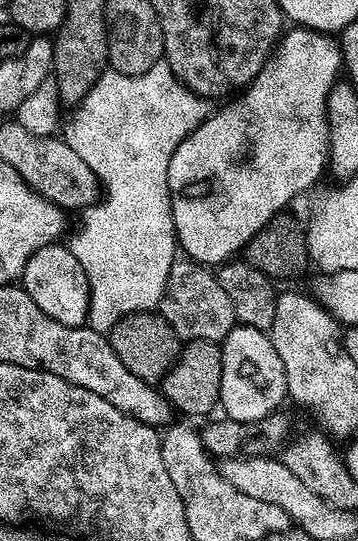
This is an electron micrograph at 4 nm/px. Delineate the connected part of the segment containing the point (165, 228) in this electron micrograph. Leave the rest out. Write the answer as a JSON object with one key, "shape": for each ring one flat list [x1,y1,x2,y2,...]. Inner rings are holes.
{"shape":[[161,60,144,71,144,75,135,77,113,71,99,73,98,82,90,88,90,94,73,110,74,118,66,133,64,129,64,139,68,147,72,147,72,151,76,151,76,155,80,155,80,159,84,159,84,163,98,176,104,190,104,200,97,206,98,213,86,211,81,214,82,226,74,242,68,245,80,267,84,267,84,275,90,284,88,325,97,333,109,334,111,327,130,313,159,308,166,280,176,260,174,220,170,217,168,163,182,140,206,120,208,109,205,105,208,105,207,98,190,92,174,76,165,60]]}

